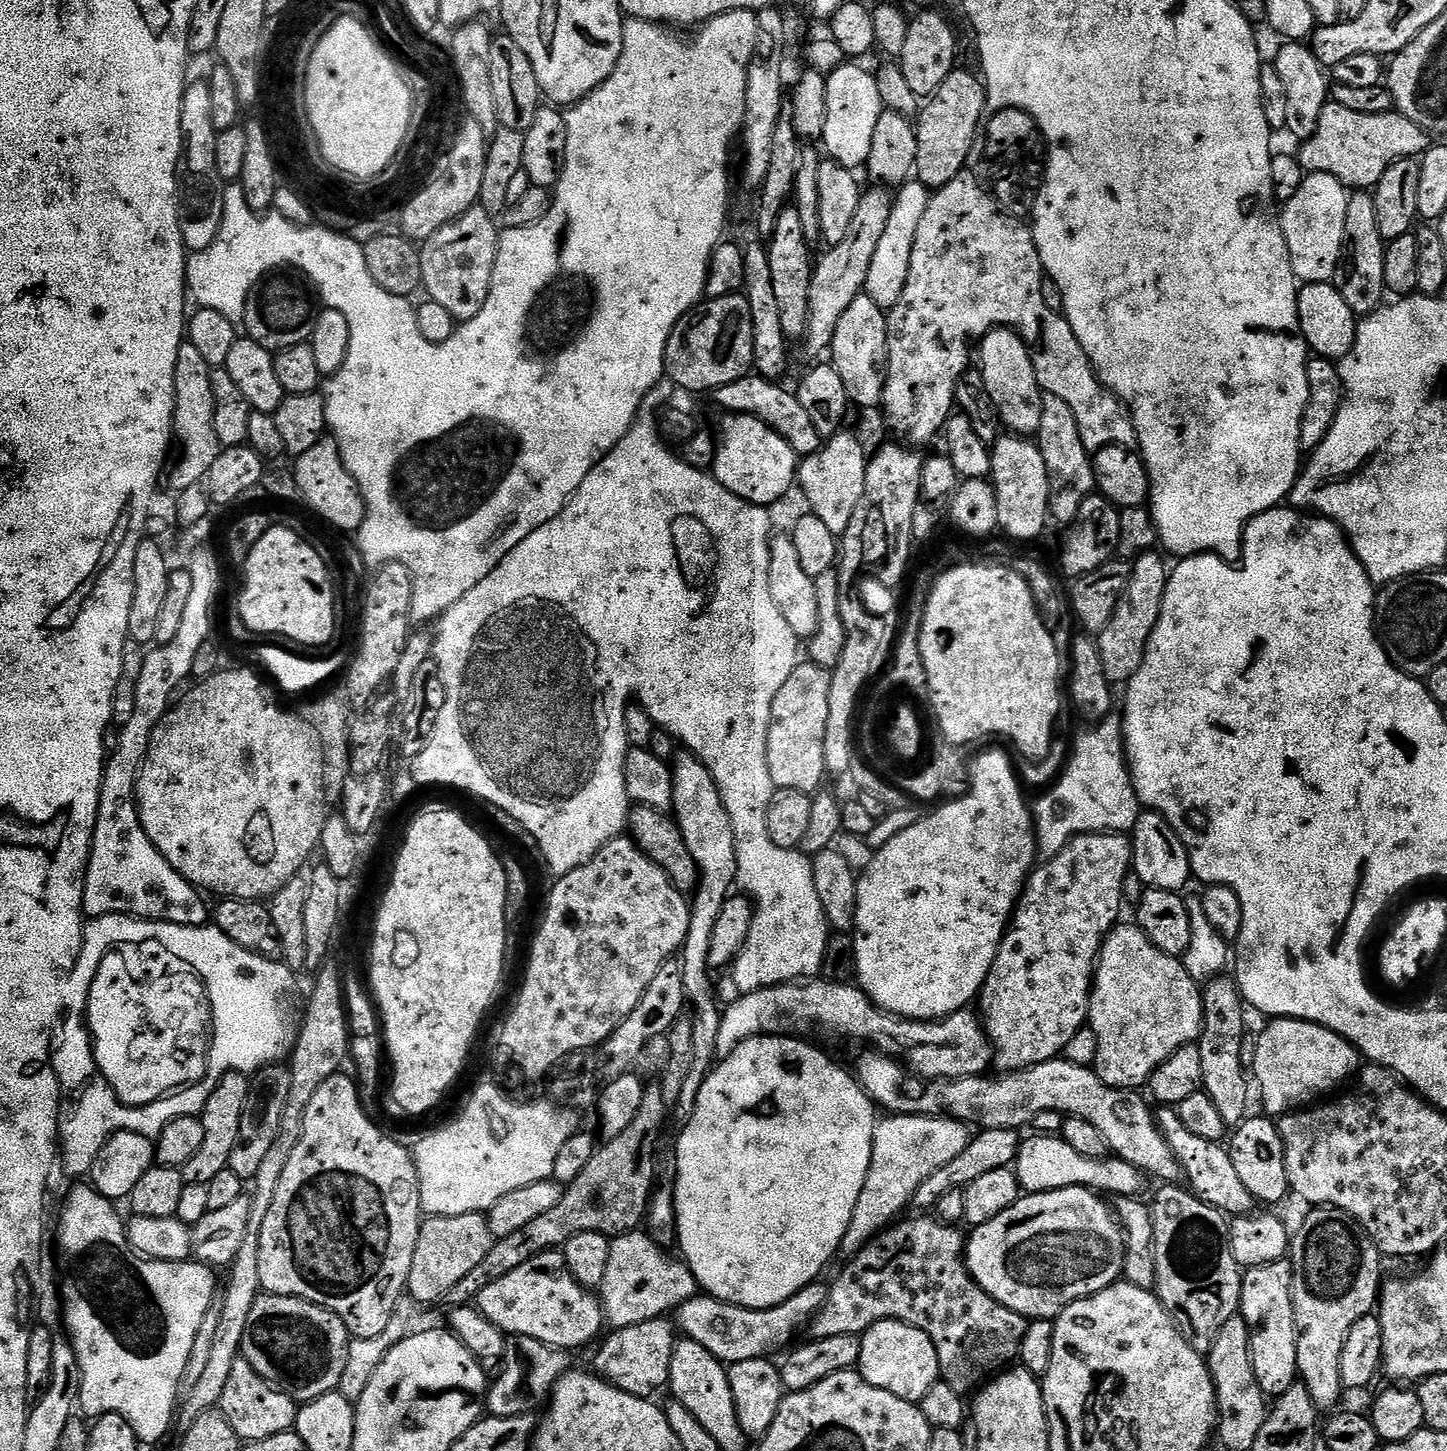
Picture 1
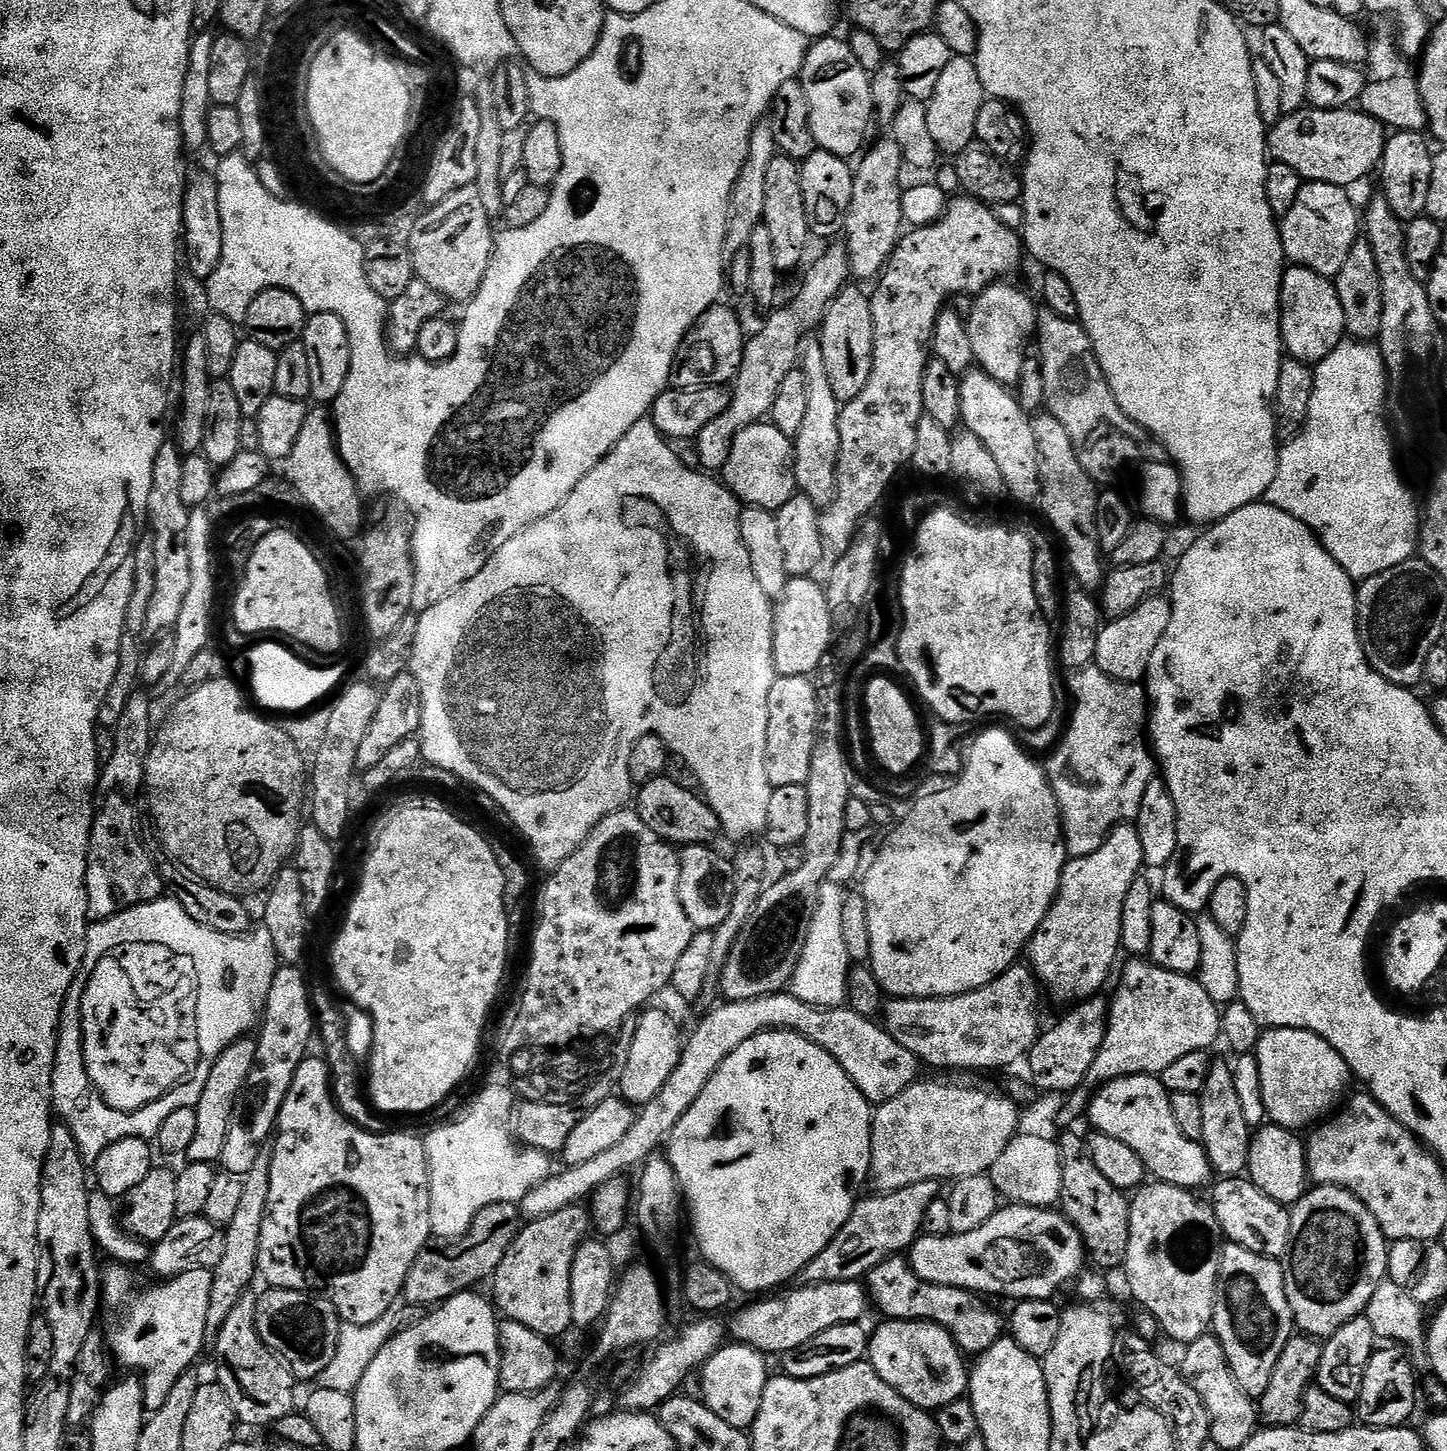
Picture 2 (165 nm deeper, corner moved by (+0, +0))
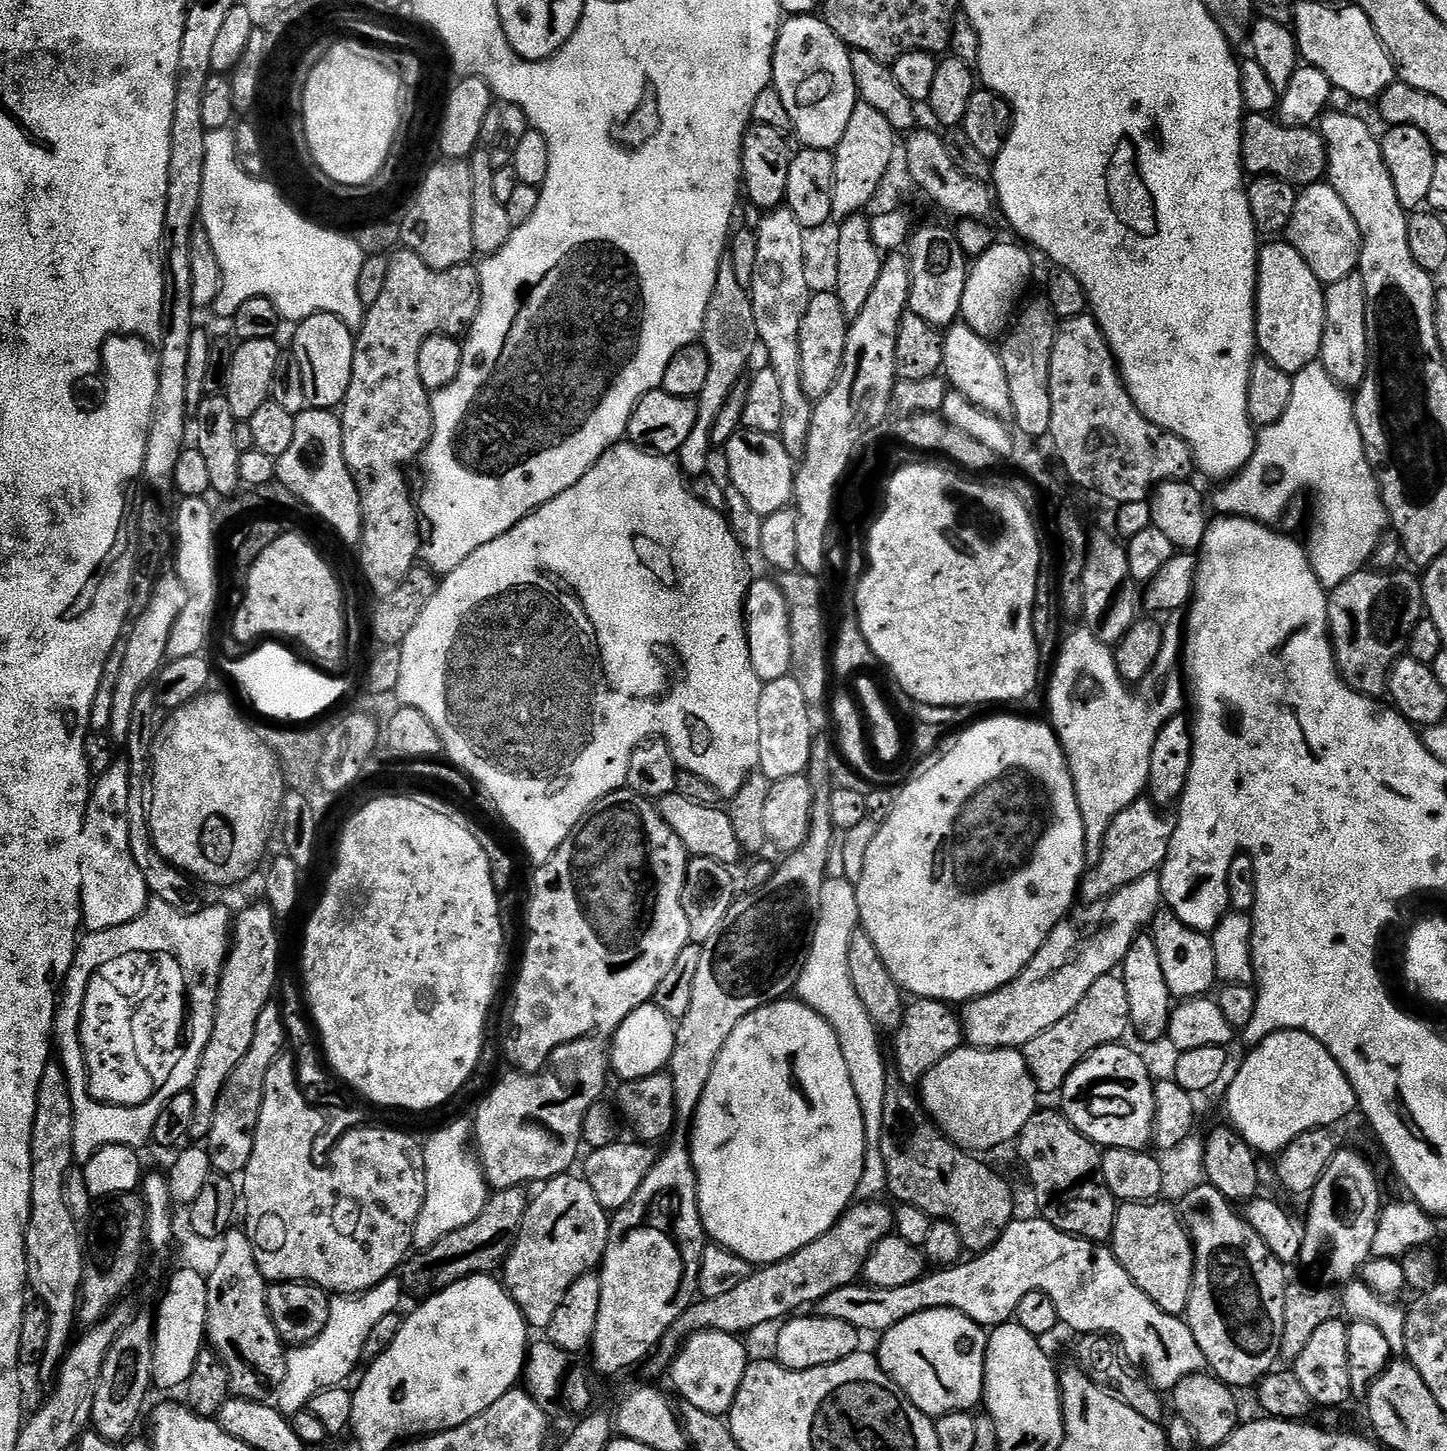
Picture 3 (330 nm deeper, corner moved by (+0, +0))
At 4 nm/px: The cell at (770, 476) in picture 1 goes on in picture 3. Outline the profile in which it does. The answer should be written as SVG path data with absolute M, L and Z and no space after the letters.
M738 430L732 437L730 437L730 439L728 439L727 444L723 445L722 452L724 452L725 458L728 459L728 476L732 479L732 481L730 481L731 487L736 488L738 494L742 494L742 498L746 498L746 502L750 502L750 510L757 512L761 518L774 514L783 508L787 508L793 503L796 490L796 468L794 467L794 457L792 457L792 455L786 450L786 446L780 441L779 435L771 436L770 434L762 434L761 432Z

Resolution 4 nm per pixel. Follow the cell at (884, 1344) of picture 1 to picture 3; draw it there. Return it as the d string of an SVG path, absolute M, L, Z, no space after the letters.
M949 1308L926 1310L898 1322L879 1337L878 1359L884 1373L922 1410L927 1416L939 1418L951 1412L972 1412L981 1407L984 1399L984 1363L988 1332L975 1324L966 1314Z

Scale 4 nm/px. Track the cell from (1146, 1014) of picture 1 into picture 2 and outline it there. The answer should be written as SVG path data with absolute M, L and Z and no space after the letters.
M1144 958L1129 959L1116 993L1110 996L1108 1029L1090 1074L1086 1074L1083 1086L1067 1097L1064 1109L1058 1114L1060 1126L1072 1126L1076 1119L1088 1110L1089 1090L1101 1088L1123 1076L1159 1077L1178 1058L1195 1052L1208 1052L1211 1044L1221 1039L1221 1009L1202 990L1199 979L1162 970Z

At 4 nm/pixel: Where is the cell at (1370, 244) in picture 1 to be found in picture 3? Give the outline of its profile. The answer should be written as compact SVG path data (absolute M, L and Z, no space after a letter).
M1359 274L1347 276L1327 285L1324 290L1326 302L1326 326L1322 334L1319 363L1334 378L1334 382L1345 390L1356 390L1367 378L1369 343L1367 332L1366 282Z

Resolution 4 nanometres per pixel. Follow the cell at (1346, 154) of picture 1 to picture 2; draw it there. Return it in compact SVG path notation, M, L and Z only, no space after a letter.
M1305 106L1299 112L1289 112L1281 116L1277 124L1267 129L1268 155L1277 164L1285 164L1298 170L1301 181L1314 184L1329 184L1339 188L1351 189L1351 184L1364 180L1380 167L1380 159L1384 153L1386 129L1373 116L1353 110L1351 107L1322 110Z

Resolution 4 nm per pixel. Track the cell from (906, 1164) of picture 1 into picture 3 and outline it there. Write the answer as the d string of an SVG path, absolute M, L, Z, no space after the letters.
M962 1046L958 1050L954 1050L954 1054L950 1054L946 1058L942 1058L942 1062L938 1062L938 1066L934 1066L934 1070L930 1070L930 1074L922 1077L918 1085L918 1095L922 1101L922 1107L929 1116L932 1117L937 1128L958 1147L965 1150L980 1150L976 1148L1000 1148L1003 1144L1008 1144L1019 1137L1022 1126L1026 1126L1026 1122L1030 1122L1030 1118L1038 1111L1038 1093L1036 1091L1036 1083L1030 1074L1030 1070L1026 1066L1026 1058L1023 1051L1019 1048L973 1048L971 1046Z

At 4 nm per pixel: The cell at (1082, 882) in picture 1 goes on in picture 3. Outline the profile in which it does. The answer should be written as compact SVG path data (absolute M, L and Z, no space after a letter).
M1147 798L1135 800L1133 804L1126 806L1126 810L1122 810L1122 814L1118 814L1118 818L1110 822L1102 858L1085 871L1079 895L1083 899L1085 896L1085 901L1099 902L1113 892L1122 890L1130 882L1156 872L1164 863L1172 841L1174 824L1164 816L1167 815Z

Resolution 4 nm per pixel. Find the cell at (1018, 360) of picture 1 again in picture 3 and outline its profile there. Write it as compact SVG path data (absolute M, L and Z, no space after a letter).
M993 242L980 256L975 257L968 274L966 290L962 294L960 320L968 324L974 334L985 336L987 340L995 341L1009 331L1018 305L1025 299L1028 279L1032 276L1033 253L1027 247L1016 244Z

